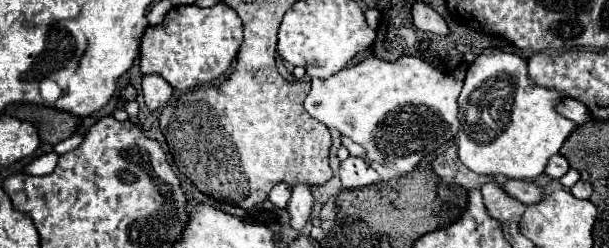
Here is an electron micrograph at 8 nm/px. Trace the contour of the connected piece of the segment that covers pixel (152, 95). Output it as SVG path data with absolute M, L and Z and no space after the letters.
M147 75L143 77L143 97L145 97L145 105L149 111L157 111L161 109L173 95L171 85L167 85L167 81L163 81L163 77L159 75Z

